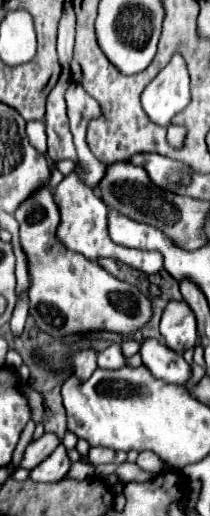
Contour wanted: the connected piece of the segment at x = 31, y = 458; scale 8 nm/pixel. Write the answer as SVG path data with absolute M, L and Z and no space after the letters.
M44 433L38 441L34 441L34 443L28 445L28 449L24 451L24 457L22 457L22 461L20 461L18 467L32 471L32 469L34 469L36 465L40 465L58 445L60 445L60 439L58 439L56 435Z

